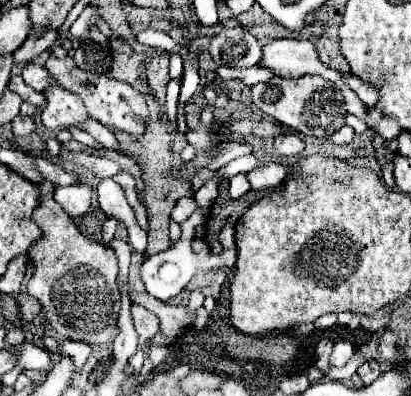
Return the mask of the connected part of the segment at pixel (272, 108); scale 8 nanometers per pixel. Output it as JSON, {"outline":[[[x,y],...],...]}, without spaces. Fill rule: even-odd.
{"outline":[[[304,75],[298,79],[274,77],[266,83],[256,83],[250,89],[250,95],[252,105],[258,111],[274,117],[276,121],[292,127],[302,135],[330,137],[344,125],[346,119],[346,105],[344,99],[336,99],[336,85],[328,79],[322,79],[320,75]]]}

